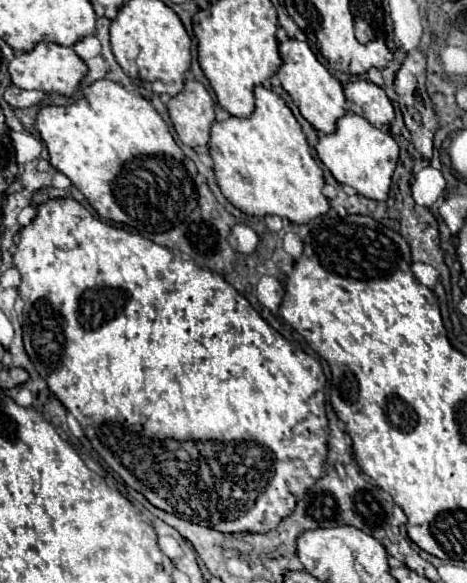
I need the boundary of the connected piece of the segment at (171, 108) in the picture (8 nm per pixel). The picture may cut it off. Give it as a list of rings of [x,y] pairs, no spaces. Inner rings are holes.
[[[193,78],[185,80],[181,94],[169,98],[167,112],[183,144],[207,152],[209,126],[215,118],[213,100],[205,86]],[[199,146],[199,148],[197,148]]]

